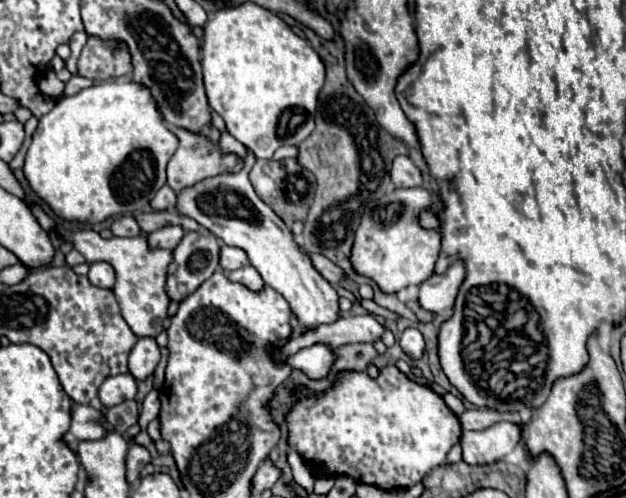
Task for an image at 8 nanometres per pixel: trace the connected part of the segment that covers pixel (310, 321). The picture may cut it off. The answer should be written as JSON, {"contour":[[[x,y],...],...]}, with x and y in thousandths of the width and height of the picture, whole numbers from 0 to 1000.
{"contour":[[[391,341],[382,349],[343,353],[296,378],[283,394],[283,422],[286,430],[315,442],[359,490],[388,498],[420,566],[462,606],[465,627],[478,643],[478,667],[490,667],[545,639],[538,582],[503,542],[494,510],[468,482],[455,446],[407,390]]]}

